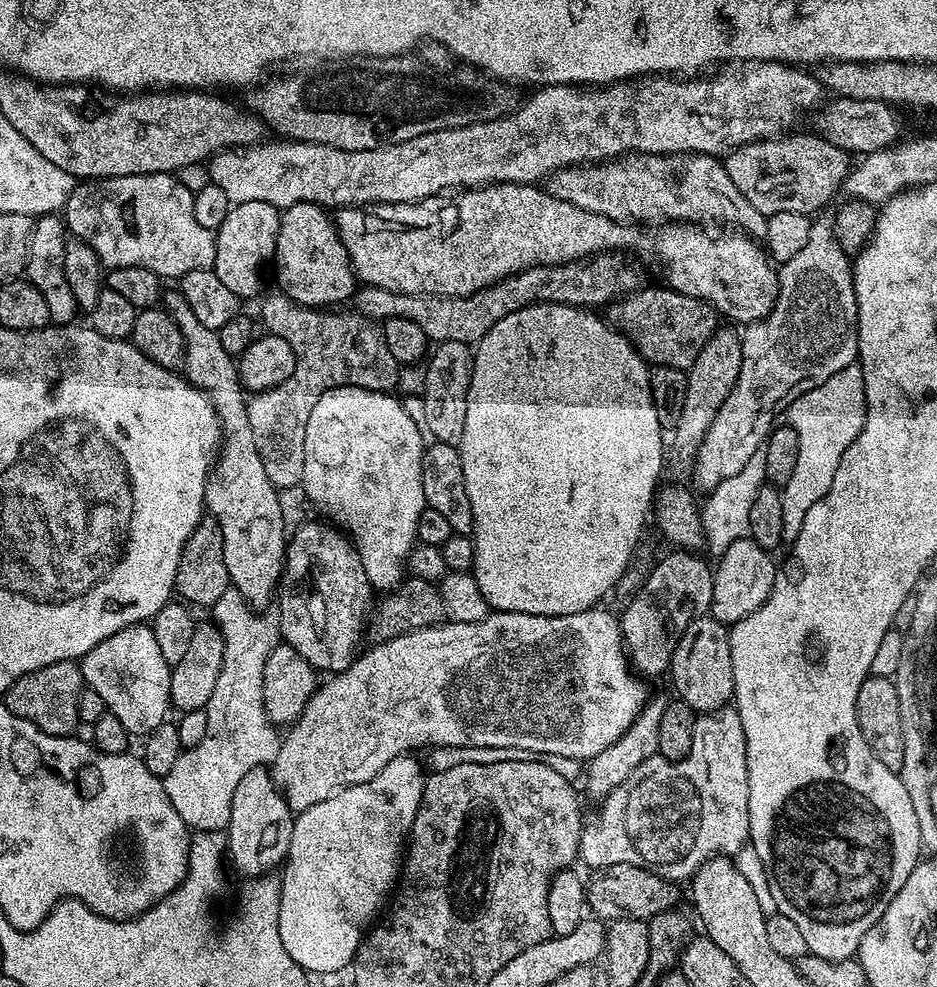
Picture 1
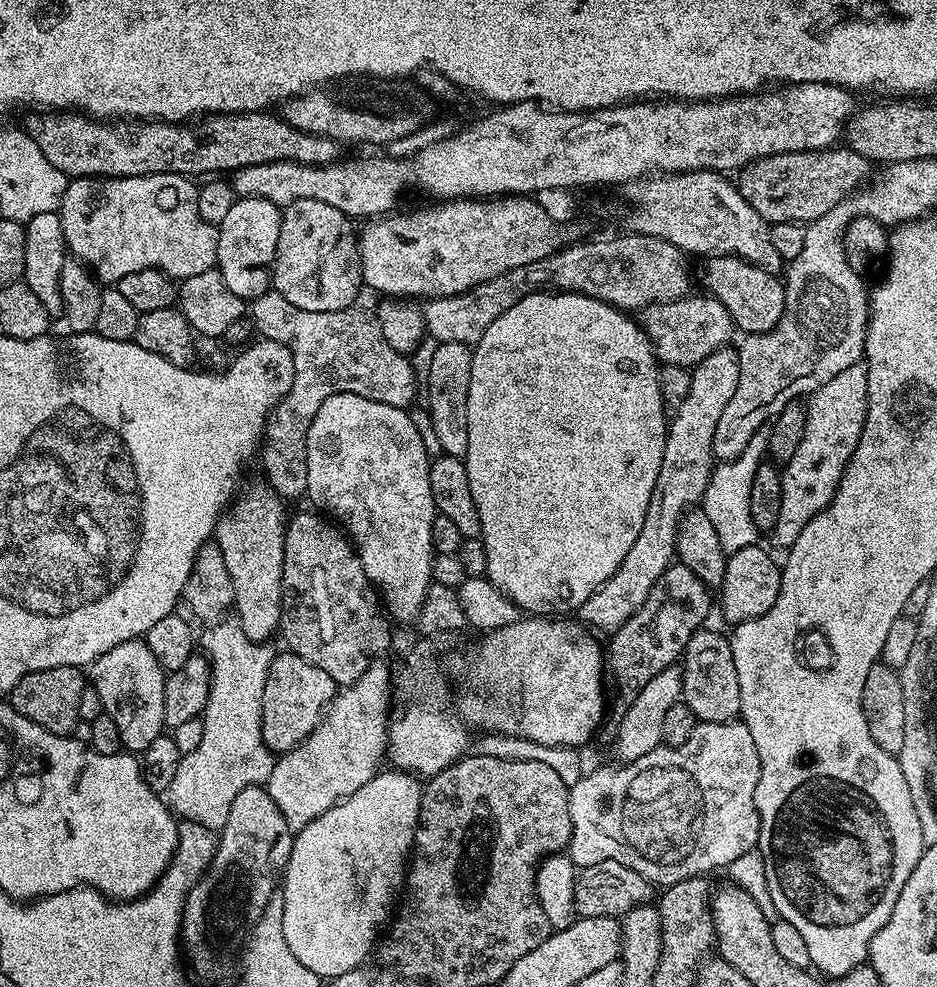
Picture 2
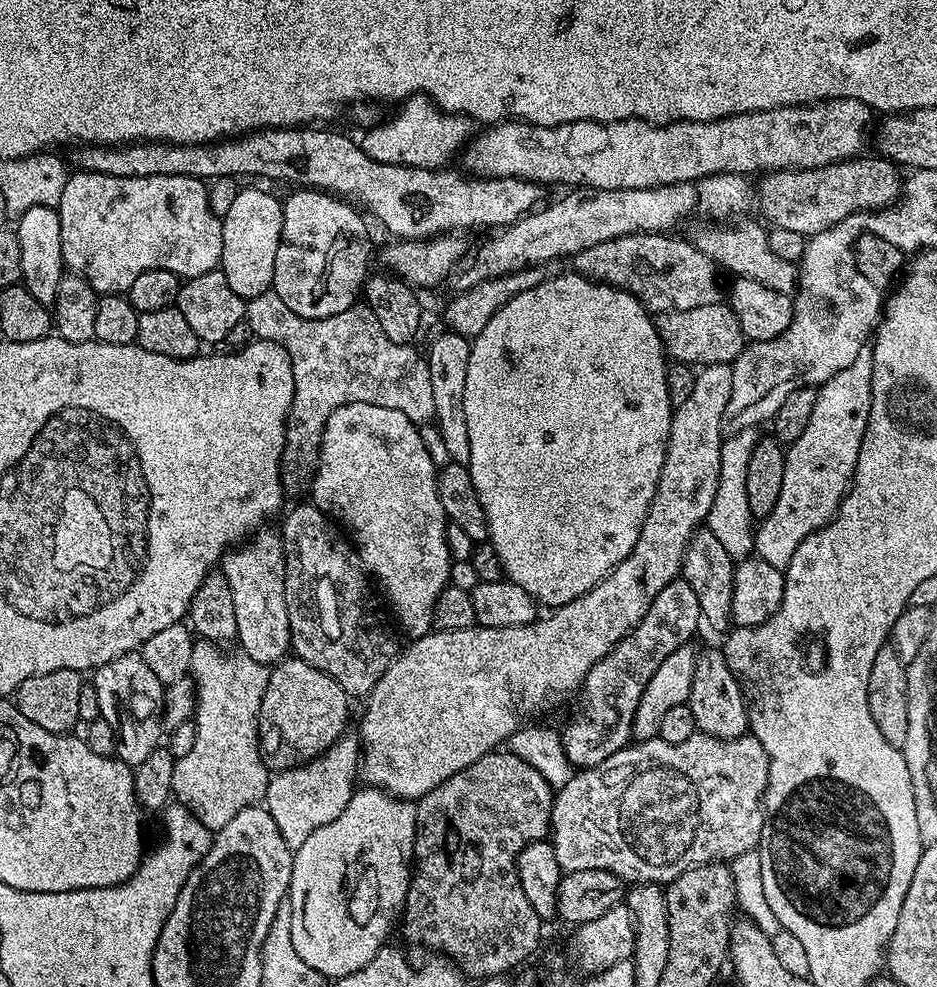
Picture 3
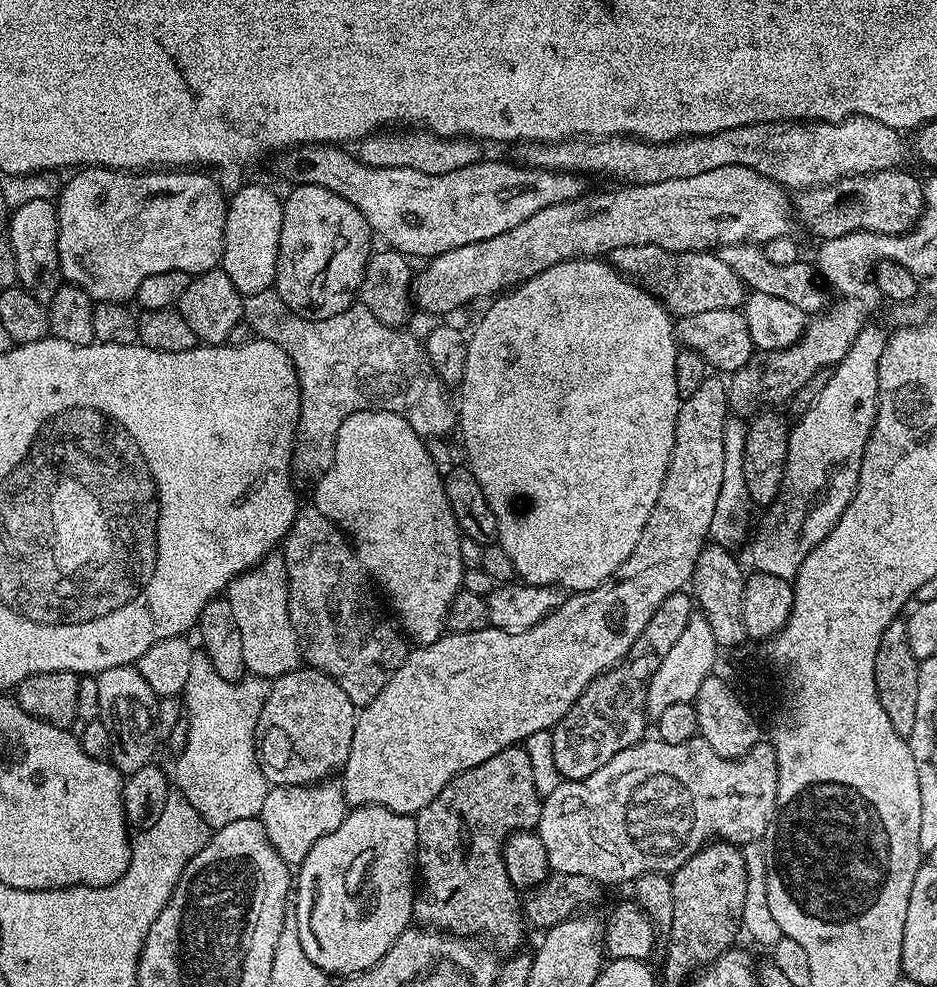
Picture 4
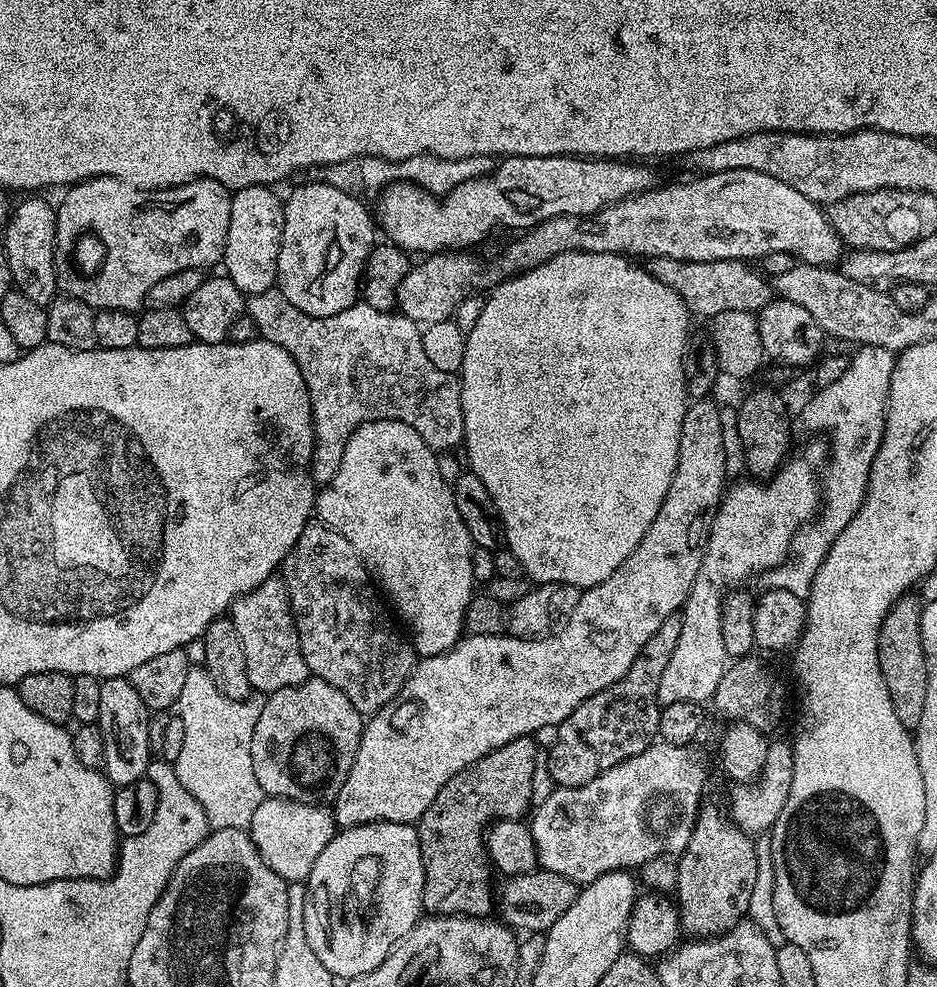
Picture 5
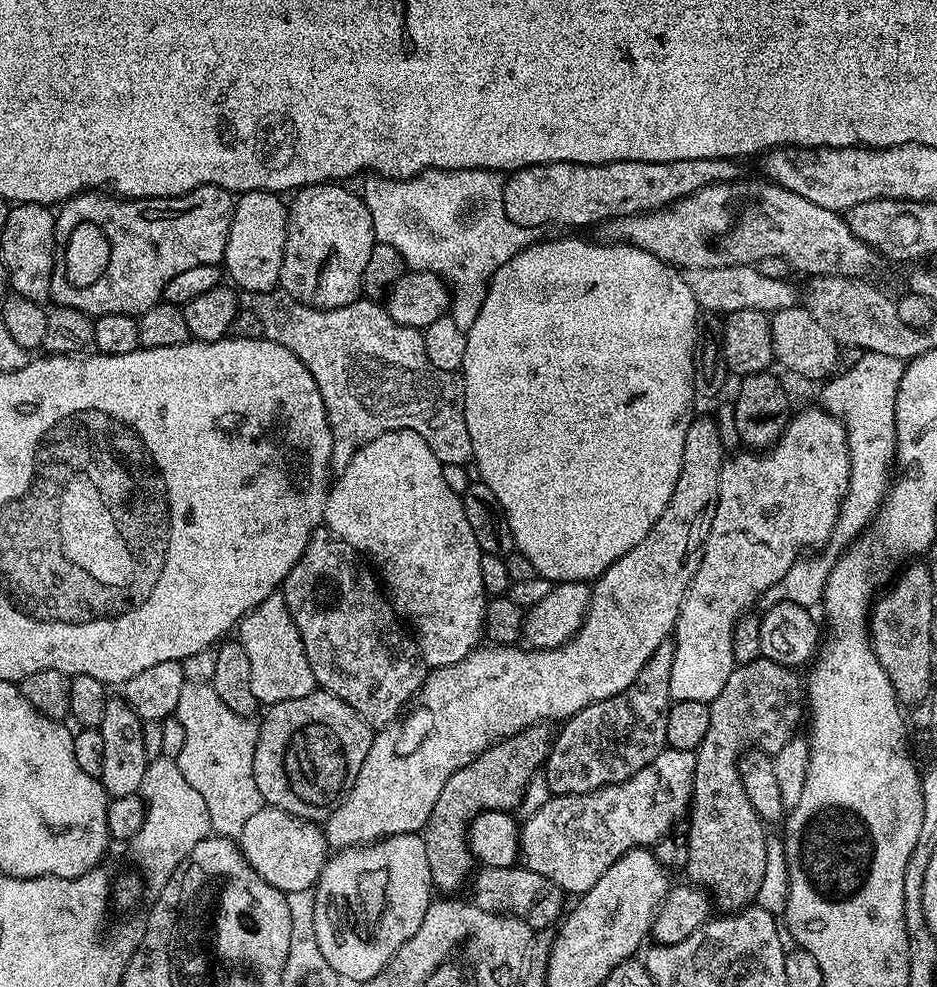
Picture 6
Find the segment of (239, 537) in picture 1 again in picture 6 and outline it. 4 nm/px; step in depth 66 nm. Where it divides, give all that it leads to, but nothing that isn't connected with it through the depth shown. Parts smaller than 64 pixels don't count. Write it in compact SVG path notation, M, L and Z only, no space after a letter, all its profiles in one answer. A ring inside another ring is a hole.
M283 591L272 592L270 598L258 602L258 606L248 612L238 625L238 639L250 662L250 690L254 690L254 698L261 705L271 706L294 698L306 698L306 694L317 691L314 670L310 670L310 662L302 646L302 634L298 626L294 626Z

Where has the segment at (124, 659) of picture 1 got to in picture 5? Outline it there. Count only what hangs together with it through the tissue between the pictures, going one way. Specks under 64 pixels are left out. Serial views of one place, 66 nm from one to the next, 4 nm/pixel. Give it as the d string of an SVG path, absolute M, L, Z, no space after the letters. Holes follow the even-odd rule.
M113 676L100 685L102 702L98 709L98 721L102 730L102 738L106 738L106 762L102 769L110 783L116 788L124 788L145 779L148 766L154 759L154 751L150 744L150 709L142 702L138 690L134 690L131 679Z

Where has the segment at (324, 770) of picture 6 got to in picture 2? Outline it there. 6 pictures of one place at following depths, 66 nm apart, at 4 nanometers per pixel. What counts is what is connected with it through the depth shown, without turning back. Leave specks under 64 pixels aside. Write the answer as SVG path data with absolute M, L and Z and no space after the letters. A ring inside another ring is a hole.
M287 650L273 655L266 674L266 690L262 690L262 736L274 754L294 750L318 726L324 709L331 704L338 686L326 670L318 670L306 658Z

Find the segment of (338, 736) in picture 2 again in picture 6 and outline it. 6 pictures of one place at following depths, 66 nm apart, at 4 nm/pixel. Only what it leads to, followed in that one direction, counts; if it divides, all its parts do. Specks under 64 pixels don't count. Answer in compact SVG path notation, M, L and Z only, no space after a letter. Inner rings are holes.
M261 806L258 814L253 814L246 826L242 826L238 843L252 869L270 882L270 886L285 894L312 888L324 868L326 841L321 825L310 820L297 820L286 814L286 810Z

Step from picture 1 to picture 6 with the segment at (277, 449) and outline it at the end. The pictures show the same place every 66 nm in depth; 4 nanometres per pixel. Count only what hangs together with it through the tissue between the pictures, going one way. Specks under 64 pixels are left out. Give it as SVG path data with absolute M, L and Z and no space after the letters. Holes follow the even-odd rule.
M273 290L271 292L255 293L253 300L256 301L251 301L250 307L253 312L258 314L258 318L262 318L263 339L278 342L278 346L286 346L286 350L294 353L304 363L306 370L310 370L314 382L318 382L318 394L322 394L322 402L326 408L326 418L330 424L330 434L332 435L332 463L330 468L333 473L344 472L350 462L350 458L354 458L356 451L362 446L366 446L366 442L378 438L378 434L386 434L390 430L414 430L414 434L422 434L422 438L426 438L426 446L430 446L430 450L434 450L434 454L443 465L467 465L472 460L470 430L466 430L466 414L464 413L463 379L457 373L438 370L438 366L434 366L434 362L430 362L430 358L426 358L424 334L421 329L402 326L394 322L388 316L387 309L381 305L379 308L376 305L379 303L372 298L357 298L354 303L347 304L341 308L311 308L295 300L289 292Z

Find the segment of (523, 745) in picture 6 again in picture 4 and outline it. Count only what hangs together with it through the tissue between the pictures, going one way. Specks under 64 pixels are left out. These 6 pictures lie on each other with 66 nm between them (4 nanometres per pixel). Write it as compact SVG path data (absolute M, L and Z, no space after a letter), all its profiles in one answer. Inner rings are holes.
M524 746L502 750L494 754L494 758L486 758L486 762L455 776L442 790L442 794L430 802L430 806L415 815L418 887L412 907L413 921L425 930L447 932L465 938L485 936L497 953L515 953L523 945L520 943L524 940L526 919L518 890L506 874L504 841L513 832L527 832L539 825L541 803L542 797L535 789L530 756Z

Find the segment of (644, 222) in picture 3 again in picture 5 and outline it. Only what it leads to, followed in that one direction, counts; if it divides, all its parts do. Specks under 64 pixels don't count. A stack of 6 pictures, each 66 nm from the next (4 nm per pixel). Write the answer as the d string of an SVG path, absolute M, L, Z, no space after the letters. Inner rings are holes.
M722 170L721 172L700 174L697 177L697 180L688 180L685 184L670 184L666 188L657 186L650 192L640 192L637 196L630 196L627 200L606 206L589 216L559 216L558 218L550 218L541 224L535 224L533 228L527 229L523 234L517 235L520 237L497 258L496 268L501 272L499 275L507 278L515 276L517 272L528 272L534 266L538 266L542 262L546 262L563 252L593 252L594 254L619 252L621 256L629 258L640 258L636 256L651 258L657 256L658 258L674 258L682 262L722 262L723 260L758 262L766 254L790 254L801 264L813 264L814 266L822 266L823 268L835 265L841 259L842 251L840 252L840 248L842 249L842 241L834 230L832 223L828 221L825 209L810 198L806 198L806 194L798 194L798 190L794 190L794 186L786 186L786 182L778 182L778 178L770 178L770 174L762 174L758 170ZM432 254L421 259L424 260L421 264L413 263L398 286L396 308L399 315L421 326L453 319L457 306L468 299L475 289L472 287L480 280L479 266L466 255Z

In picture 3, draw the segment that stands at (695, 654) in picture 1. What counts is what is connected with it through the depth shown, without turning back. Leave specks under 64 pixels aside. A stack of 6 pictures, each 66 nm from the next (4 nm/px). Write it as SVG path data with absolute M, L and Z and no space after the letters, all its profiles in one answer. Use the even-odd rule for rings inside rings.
M719 647L701 651L696 657L694 682L690 686L688 703L694 714L697 729L719 740L733 740L749 731L746 693L730 670L723 651Z

